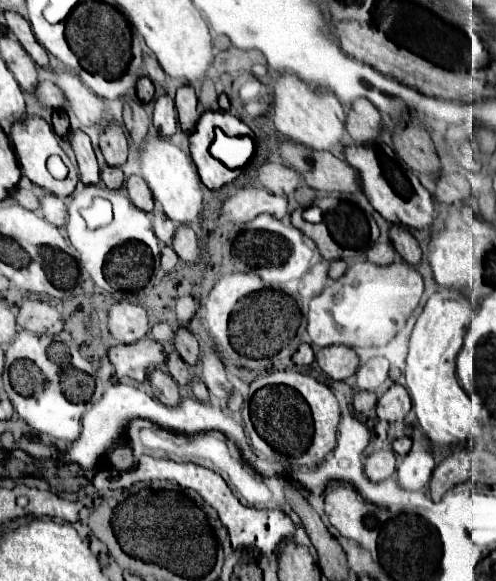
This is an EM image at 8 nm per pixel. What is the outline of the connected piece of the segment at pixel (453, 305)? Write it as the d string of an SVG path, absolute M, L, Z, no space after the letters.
M440 289L426 303L410 337L406 361L406 389L426 437L438 445L452 445L478 435L476 415L470 413L470 399L456 377L456 357L472 319L472 307L460 291Z

